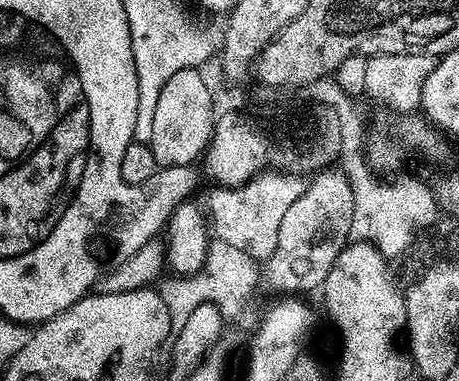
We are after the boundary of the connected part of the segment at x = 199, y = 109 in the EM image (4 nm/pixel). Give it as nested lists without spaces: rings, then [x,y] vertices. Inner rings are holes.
[[[197,69],[176,72],[160,91],[150,140],[152,156],[156,156],[158,167],[193,167],[210,143],[216,119],[214,98],[210,95],[209,84],[198,74]]]

